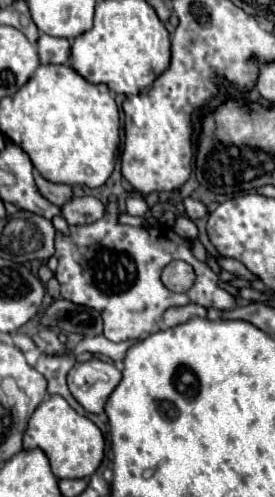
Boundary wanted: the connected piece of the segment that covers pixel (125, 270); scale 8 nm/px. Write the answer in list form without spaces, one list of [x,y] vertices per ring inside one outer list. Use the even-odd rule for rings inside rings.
[[[110,198],[106,214],[98,222],[86,224],[86,226],[70,226],[70,236],[56,234],[56,258],[58,258],[56,280],[60,282],[60,296],[74,304],[92,306],[94,310],[98,310],[104,318],[104,336],[112,342],[140,340],[144,334],[146,336],[152,334],[156,320],[160,320],[168,308],[180,308],[188,304],[200,304],[204,308],[218,308],[218,310],[236,308],[236,298],[218,286],[218,276],[206,264],[198,262],[192,256],[188,240],[180,238],[170,228],[160,228],[160,226],[132,228],[132,226],[118,224],[118,210],[116,210],[114,198]],[[172,260],[184,260],[194,268],[196,280],[188,292],[172,292],[162,284],[160,280],[162,268]]]

